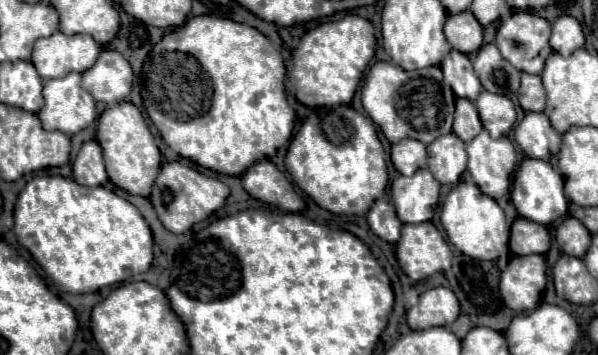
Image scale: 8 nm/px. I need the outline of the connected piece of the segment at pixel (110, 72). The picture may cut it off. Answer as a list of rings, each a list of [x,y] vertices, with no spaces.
[[[103,49],[95,65],[83,73],[81,87],[85,87],[95,101],[115,105],[129,95],[131,83],[133,69],[129,61],[113,49]]]

